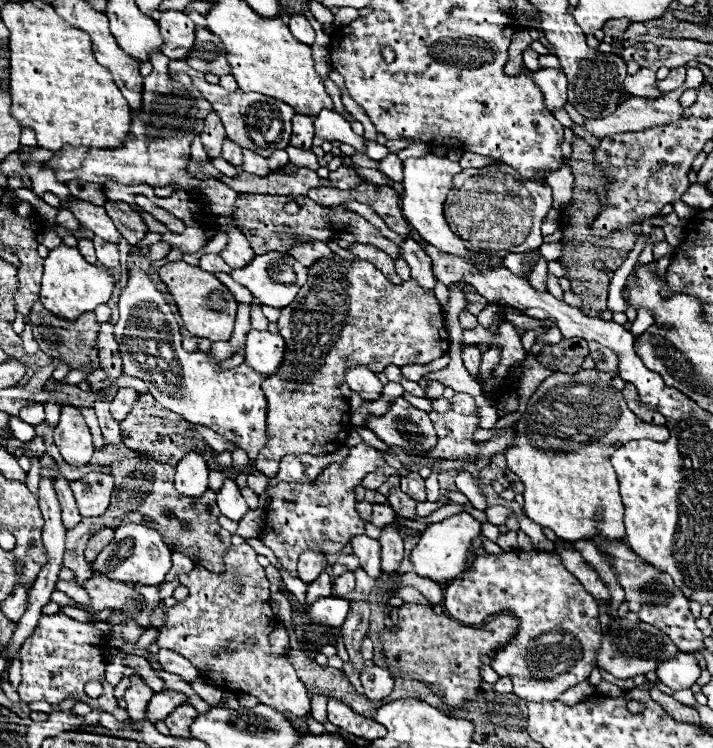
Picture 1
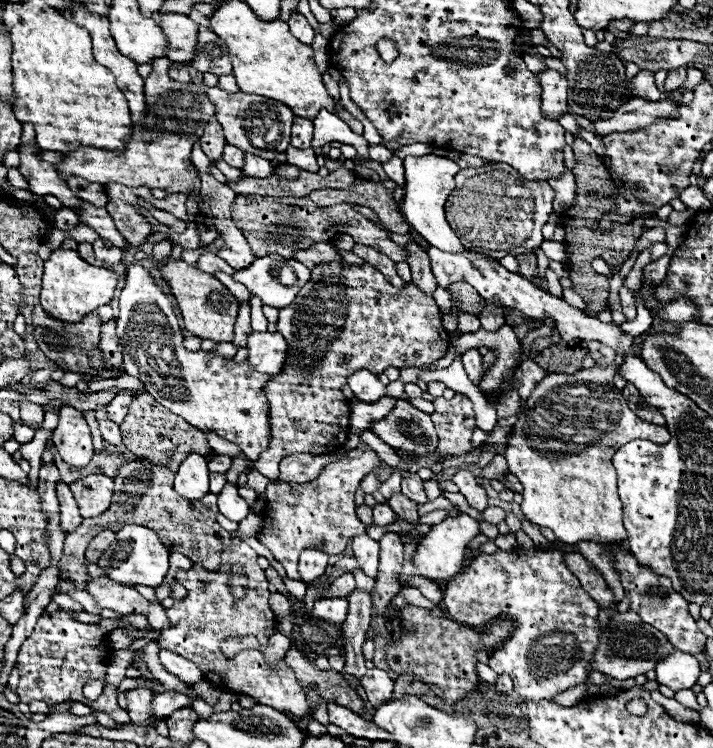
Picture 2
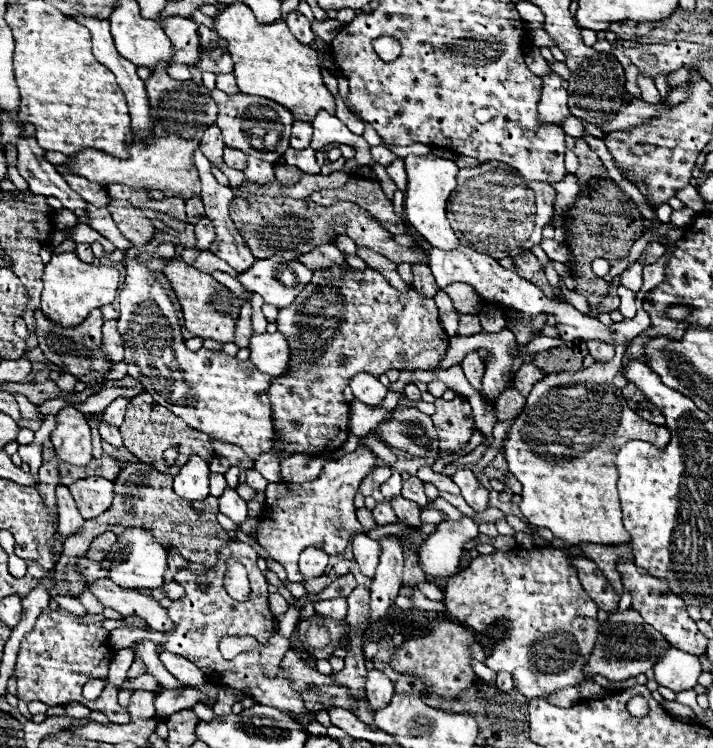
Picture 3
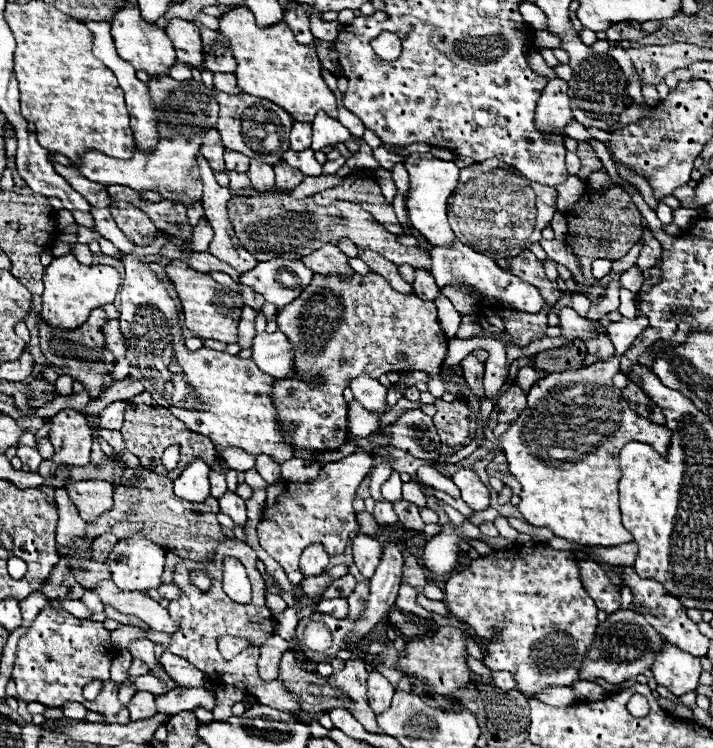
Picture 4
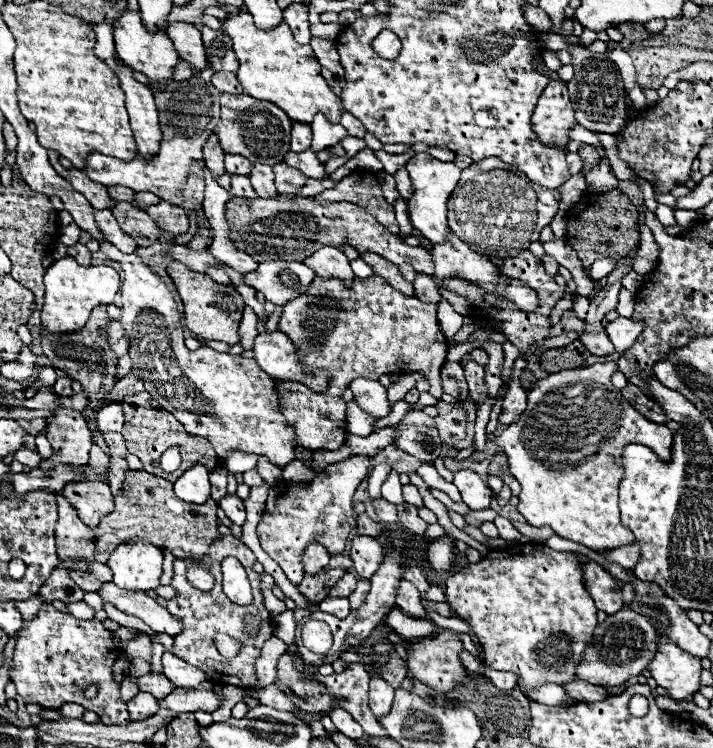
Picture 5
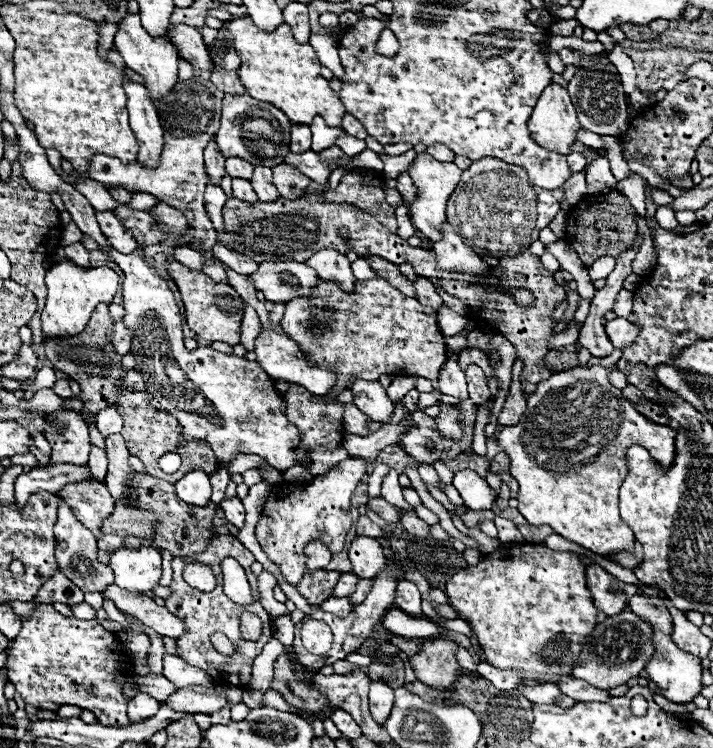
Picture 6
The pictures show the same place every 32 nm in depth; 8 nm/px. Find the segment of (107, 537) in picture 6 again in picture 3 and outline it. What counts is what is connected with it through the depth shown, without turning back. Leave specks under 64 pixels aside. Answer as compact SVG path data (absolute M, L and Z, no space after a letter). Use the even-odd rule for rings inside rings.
M104 532L104 534L100 534L100 536L96 536L96 538L92 540L92 544L90 544L86 556L88 556L90 560L100 562L100 560L104 560L108 548L112 548L114 542L116 542L116 536L114 536L112 532Z

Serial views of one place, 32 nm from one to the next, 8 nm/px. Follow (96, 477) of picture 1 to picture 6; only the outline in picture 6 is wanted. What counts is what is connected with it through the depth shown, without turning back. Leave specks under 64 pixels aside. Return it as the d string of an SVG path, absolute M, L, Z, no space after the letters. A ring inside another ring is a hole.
M84 482L84 484L66 484L62 490L56 492L58 498L62 498L74 516L94 532L96 538L100 538L100 526L102 520L108 518L108 514L114 512L114 500L108 494L108 488L100 482Z

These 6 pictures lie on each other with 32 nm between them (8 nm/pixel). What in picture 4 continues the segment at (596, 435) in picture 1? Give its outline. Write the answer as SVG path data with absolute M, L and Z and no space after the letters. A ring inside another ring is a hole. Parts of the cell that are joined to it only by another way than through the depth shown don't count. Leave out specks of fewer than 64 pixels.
M646 318L612 322L606 332L616 346L616 358L540 378L528 392L526 410L498 438L498 446L508 458L510 474L522 484L518 510L528 524L546 526L554 536L582 546L612 548L634 540L620 522L618 482L622 470L616 466L616 452L628 442L644 442L664 456L672 438L666 426L638 416L612 384L612 376L620 372L620 356L634 344L646 324ZM576 384L586 384L584 396L576 396Z

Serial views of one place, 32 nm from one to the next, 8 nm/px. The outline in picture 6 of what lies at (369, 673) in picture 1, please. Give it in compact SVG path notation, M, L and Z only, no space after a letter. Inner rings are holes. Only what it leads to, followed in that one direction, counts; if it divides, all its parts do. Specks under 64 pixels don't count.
M372 682L370 684L370 714L372 718L384 726L386 718L390 716L394 702L394 690L384 682Z

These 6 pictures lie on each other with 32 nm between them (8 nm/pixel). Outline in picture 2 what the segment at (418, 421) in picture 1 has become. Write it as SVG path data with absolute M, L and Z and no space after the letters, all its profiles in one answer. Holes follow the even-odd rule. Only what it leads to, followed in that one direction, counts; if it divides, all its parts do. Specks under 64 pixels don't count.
M398 398L394 410L384 420L372 426L372 432L388 446L404 450L412 456L432 456L438 444L430 416L402 398Z

